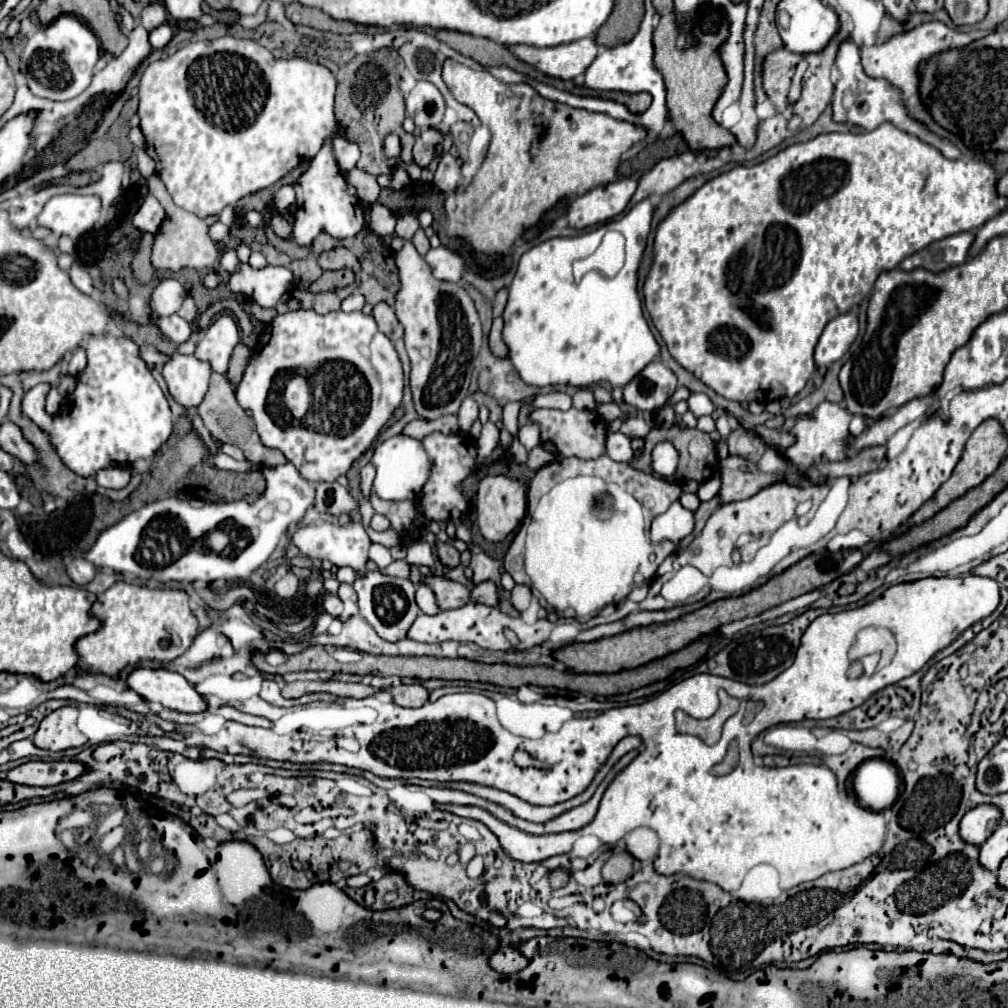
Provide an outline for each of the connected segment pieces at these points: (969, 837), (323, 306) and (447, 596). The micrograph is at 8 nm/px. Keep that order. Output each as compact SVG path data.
M979 805L965 813L959 825L959 835L969 845L983 845L1001 821L1001 811L995 805Z
M357 283L353 285L347 285L343 289L337 289L337 291L325 291L325 293L313 293L313 299L311 299L311 309L317 311L317 313L329 313L329 311L337 311L341 301L351 295L355 291Z
M427 573L421 577L421 583L427 583L435 597L437 597L437 605L439 609L457 609L463 607L465 603L469 603L469 589L457 581L451 581L443 575L435 575L435 573Z

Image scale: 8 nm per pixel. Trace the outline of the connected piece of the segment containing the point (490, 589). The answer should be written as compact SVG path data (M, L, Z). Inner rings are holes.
M483 581L473 585L471 589L471 599L477 603L485 603L485 605L497 605L499 603L499 595L497 595L497 587L493 585L493 581Z

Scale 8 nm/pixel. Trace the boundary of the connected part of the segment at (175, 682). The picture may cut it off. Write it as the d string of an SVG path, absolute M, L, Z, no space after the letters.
M137 667L127 677L127 685L147 701L161 703L173 711L201 713L207 709L203 695L199 695L197 689L181 673L175 671Z

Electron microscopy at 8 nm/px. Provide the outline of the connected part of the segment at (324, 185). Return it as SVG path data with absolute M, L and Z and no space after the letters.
M325 143L321 151L313 157L309 169L295 183L297 191L297 209L295 209L295 231L293 239L301 247L309 247L311 241L321 233L329 233L331 237L345 239L357 233L357 225L365 225L363 207L355 195L349 195L345 189L345 177L335 163L331 145Z

